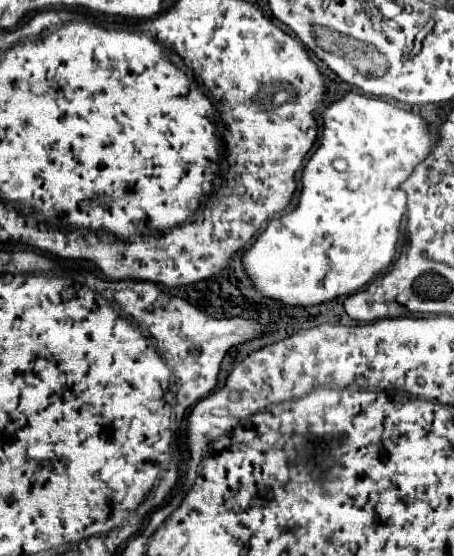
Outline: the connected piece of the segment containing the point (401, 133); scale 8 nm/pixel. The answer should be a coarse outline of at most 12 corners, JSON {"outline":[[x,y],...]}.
{"outline":[[346,93],[296,209],[242,255],[286,305],[352,295],[396,255],[400,189],[438,135]]}

